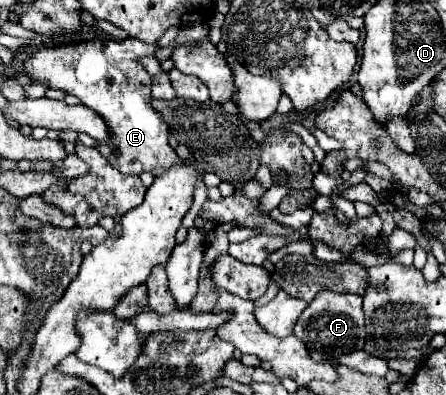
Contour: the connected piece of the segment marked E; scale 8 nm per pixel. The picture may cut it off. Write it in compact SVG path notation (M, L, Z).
M95 37L89 41L69 41L37 47L29 59L25 59L25 77L33 83L43 83L49 89L61 89L75 95L85 107L99 113L109 127L111 139L97 141L99 153L125 175L141 175L143 171L155 177L173 165L177 153L169 147L169 127L151 107L151 77L139 63L139 57L153 55L157 45L147 45L139 39L113 41Z

